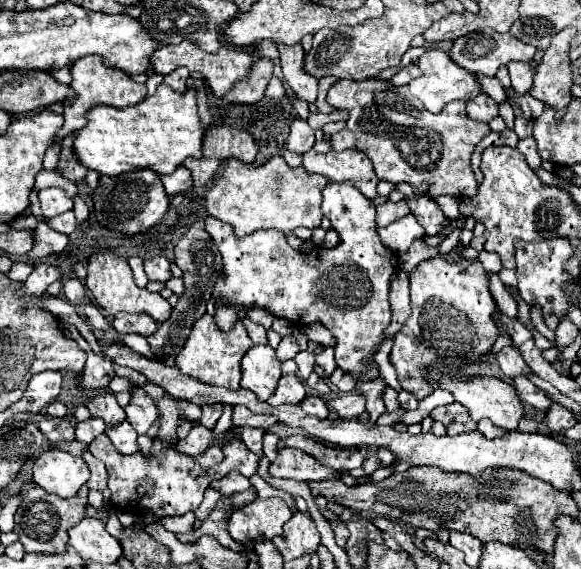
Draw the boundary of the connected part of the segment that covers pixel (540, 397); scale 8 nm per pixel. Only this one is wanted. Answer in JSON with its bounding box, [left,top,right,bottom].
[515,376,553,414]

